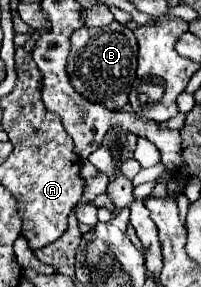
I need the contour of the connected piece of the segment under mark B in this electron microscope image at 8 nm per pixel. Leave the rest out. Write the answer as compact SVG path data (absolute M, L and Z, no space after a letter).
M112 22L102 28L82 26L72 34L72 48L68 56L68 76L74 88L92 102L102 102L110 110L122 110L128 102L128 90L136 76L138 44L130 28Z

